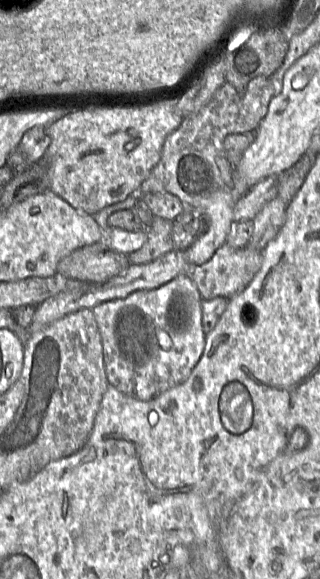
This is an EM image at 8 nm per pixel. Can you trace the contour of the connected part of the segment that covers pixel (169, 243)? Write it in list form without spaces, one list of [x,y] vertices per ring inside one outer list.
[[[154,218],[152,224],[145,228],[147,232],[146,242],[139,250],[128,255],[130,265],[147,264],[169,251],[175,250],[172,226],[172,221]]]

